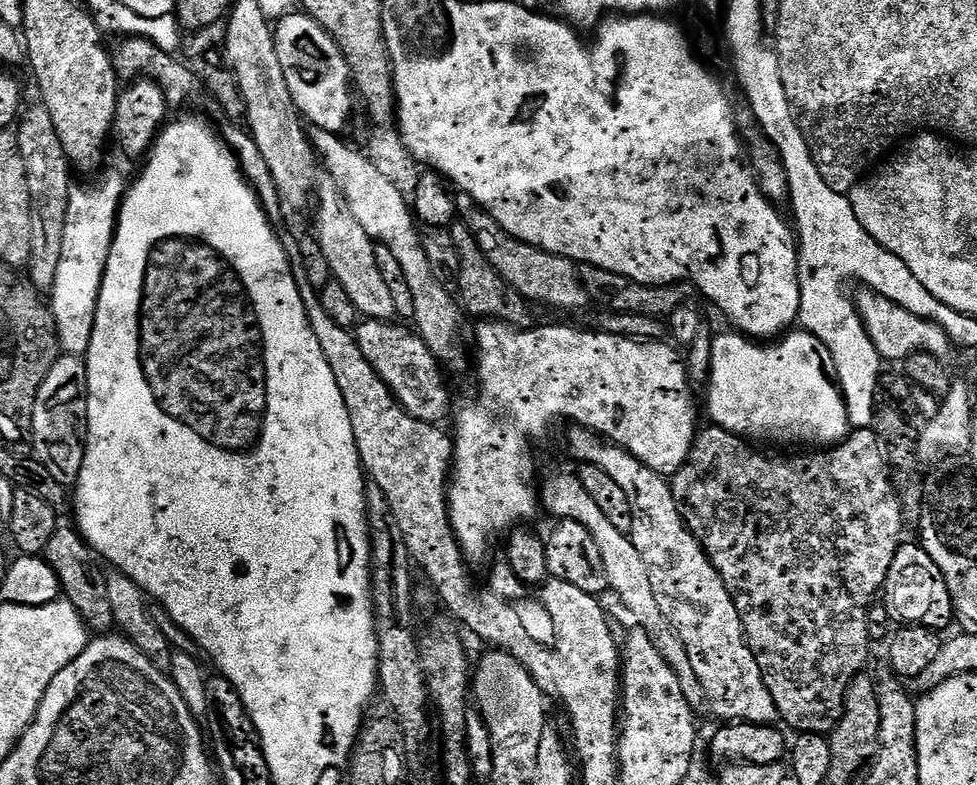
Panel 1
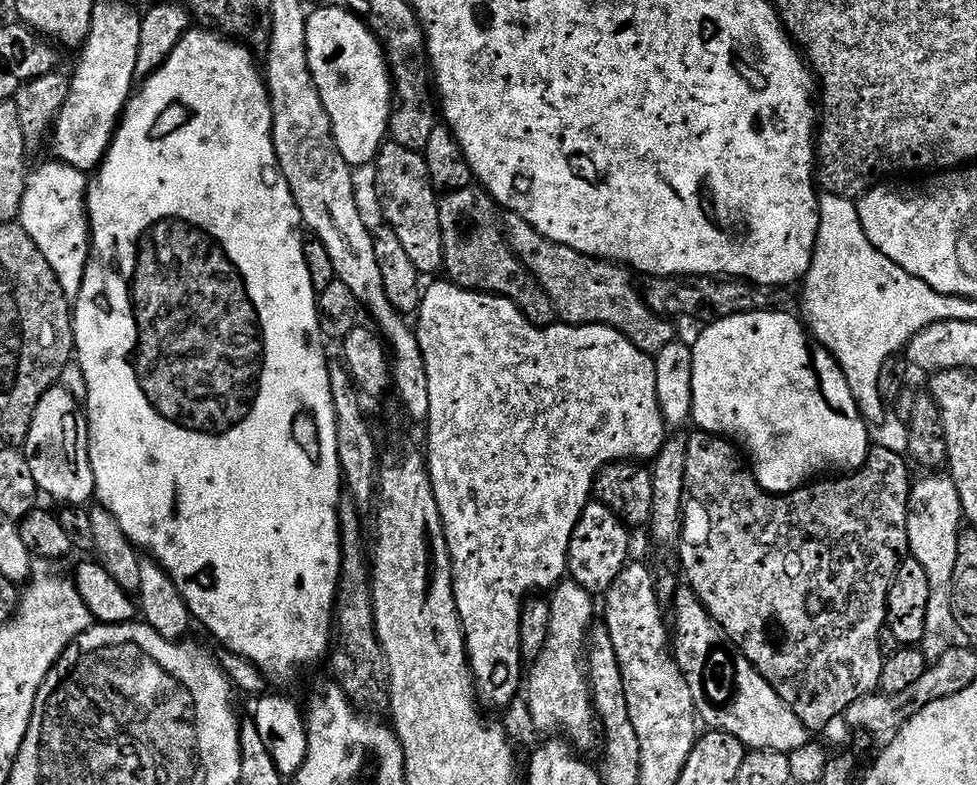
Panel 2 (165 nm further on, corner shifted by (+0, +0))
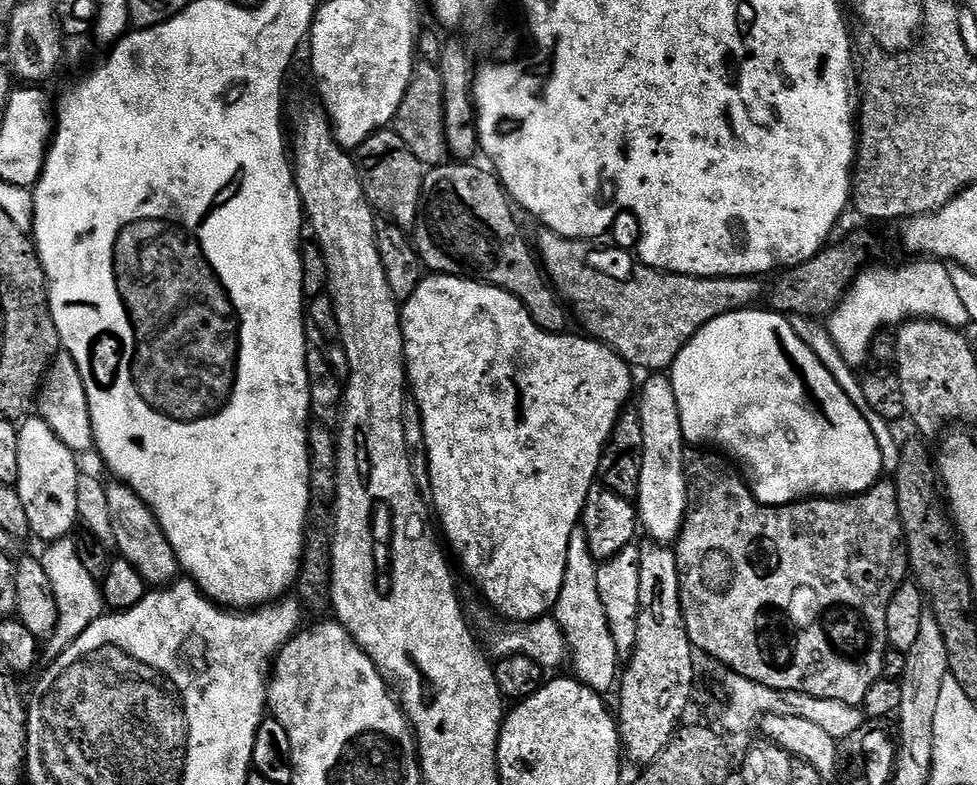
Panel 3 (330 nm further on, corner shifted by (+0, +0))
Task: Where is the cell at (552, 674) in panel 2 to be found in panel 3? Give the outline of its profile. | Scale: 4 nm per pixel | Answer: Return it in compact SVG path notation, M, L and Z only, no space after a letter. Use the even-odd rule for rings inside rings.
M577 532L572 536L568 547L566 578L563 580L562 593L559 594L552 612L571 648L575 679L590 685L598 693L608 694L608 691L615 689L618 682L620 655L598 588L599 567L589 548L587 535Z

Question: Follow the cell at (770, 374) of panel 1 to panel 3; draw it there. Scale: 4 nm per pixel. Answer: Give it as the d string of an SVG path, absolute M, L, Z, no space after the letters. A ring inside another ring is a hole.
M760 310L728 312L725 316L714 318L706 326L702 326L702 330L698 330L692 341L676 355L676 361L670 369L670 377L678 400L685 445L707 446L731 457L746 473L752 493L760 504L779 506L809 498L847 498L857 496L859 492L865 492L866 489L881 483L880 471L884 468L884 452L880 449L880 440L876 437L875 430L868 425L867 418L856 409L855 402L844 393L843 386L832 377L831 370L812 353L811 346L792 329L793 321L789 317L771 310L756 311Z

